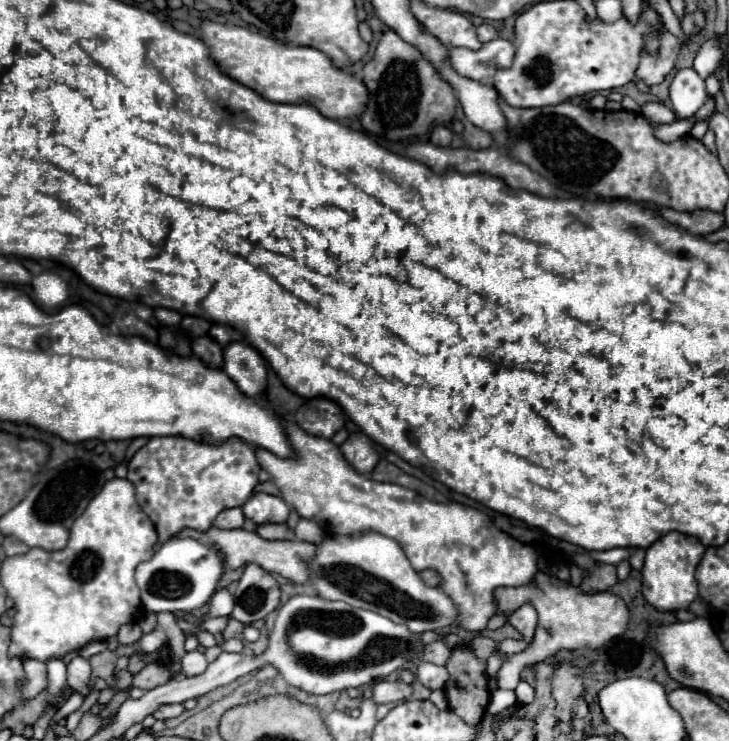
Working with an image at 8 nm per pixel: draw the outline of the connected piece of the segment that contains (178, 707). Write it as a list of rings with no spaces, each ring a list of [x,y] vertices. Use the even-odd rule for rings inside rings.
[[[164,704],[160,706],[156,712],[154,712],[154,718],[172,718],[172,716],[178,716],[184,712],[184,704]]]

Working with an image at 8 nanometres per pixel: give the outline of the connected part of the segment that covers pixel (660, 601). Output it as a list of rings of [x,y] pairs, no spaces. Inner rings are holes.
[[[670,532],[656,540],[646,550],[646,562],[642,568],[642,594],[648,604],[652,604],[660,612],[676,612],[688,610],[690,604],[698,598],[698,580],[696,566],[704,556],[704,546],[680,532]]]

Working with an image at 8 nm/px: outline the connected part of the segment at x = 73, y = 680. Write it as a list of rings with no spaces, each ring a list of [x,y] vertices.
[[[76,656],[70,664],[68,664],[68,684],[72,690],[76,690],[82,696],[90,694],[90,664],[88,660]]]

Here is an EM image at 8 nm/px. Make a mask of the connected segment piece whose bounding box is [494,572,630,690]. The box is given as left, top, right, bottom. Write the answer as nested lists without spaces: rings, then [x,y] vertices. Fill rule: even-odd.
[[[538,572],[534,584],[518,586],[518,588],[496,588],[494,598],[498,600],[498,612],[512,614],[522,604],[530,602],[538,612],[538,630],[528,644],[528,648],[520,654],[514,654],[504,660],[498,672],[498,688],[514,690],[520,682],[520,672],[524,666],[532,666],[542,662],[556,652],[562,650],[598,650],[610,640],[622,636],[630,624],[630,610],[622,598],[612,592],[600,594],[582,594],[574,586],[564,586],[558,580],[550,580],[546,574]]]

